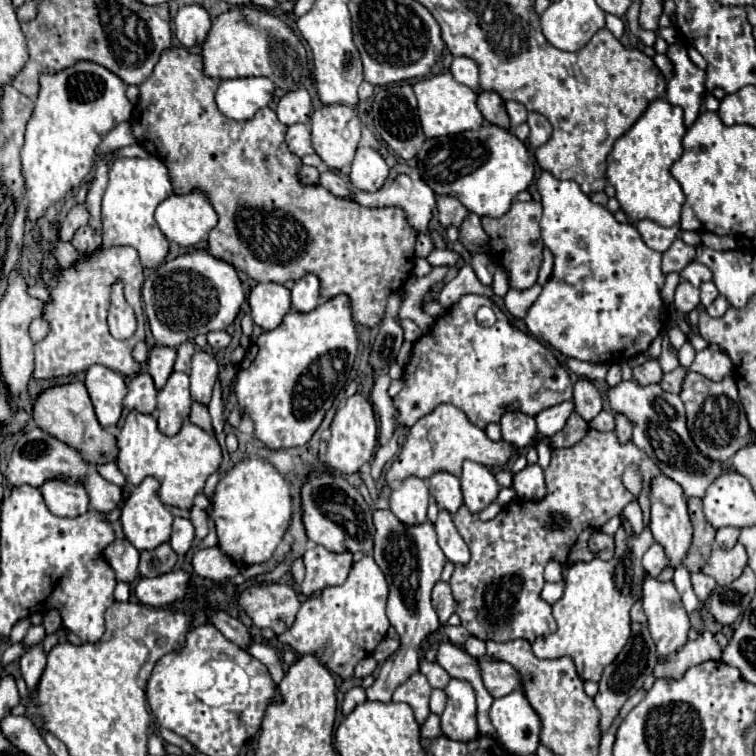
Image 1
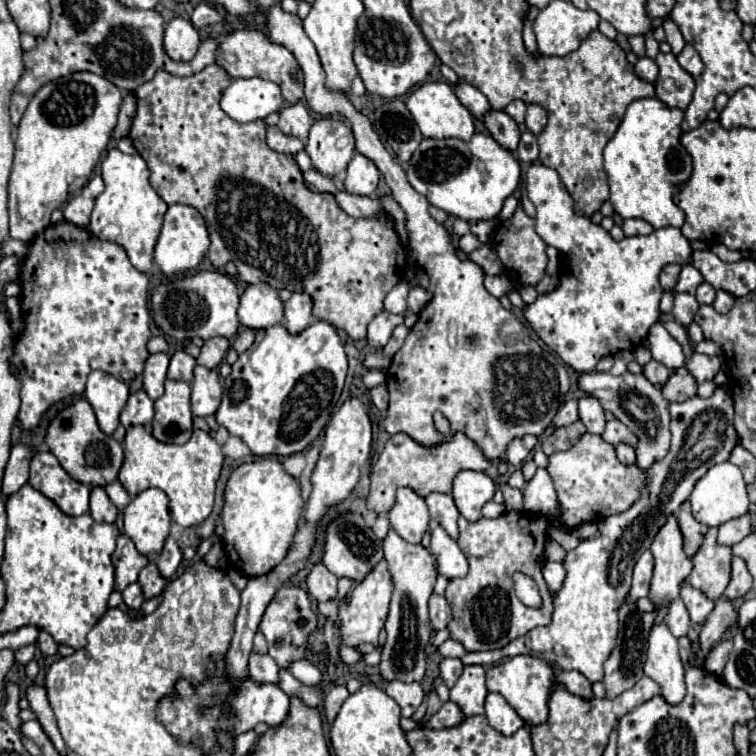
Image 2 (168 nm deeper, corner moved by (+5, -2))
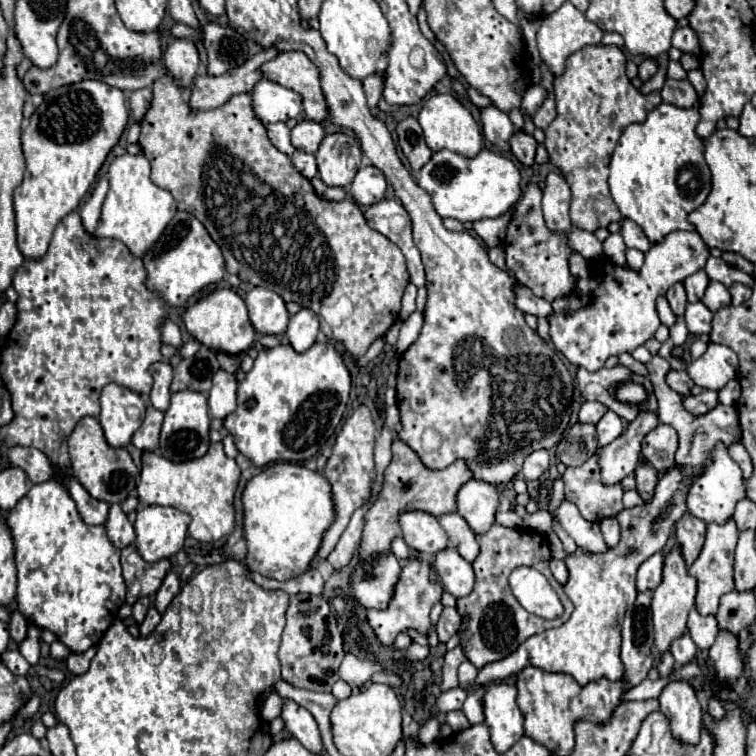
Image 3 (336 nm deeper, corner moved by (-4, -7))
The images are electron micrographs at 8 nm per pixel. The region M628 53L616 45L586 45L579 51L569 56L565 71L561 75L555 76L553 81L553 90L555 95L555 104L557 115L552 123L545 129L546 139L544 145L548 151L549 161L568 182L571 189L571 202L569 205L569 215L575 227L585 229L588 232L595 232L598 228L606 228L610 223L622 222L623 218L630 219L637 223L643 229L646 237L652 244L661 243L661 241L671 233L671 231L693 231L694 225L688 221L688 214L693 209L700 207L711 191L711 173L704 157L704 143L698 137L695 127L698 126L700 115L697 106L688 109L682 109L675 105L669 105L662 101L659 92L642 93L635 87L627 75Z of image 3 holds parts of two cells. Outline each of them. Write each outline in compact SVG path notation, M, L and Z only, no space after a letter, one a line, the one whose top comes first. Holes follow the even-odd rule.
M586 45L569 56L565 71L555 76L553 90L557 115L545 129L544 145L548 151L549 161L568 182L571 189L569 215L575 227L595 232L606 228L610 223L622 222L622 214L614 204L609 188L609 163L627 125L646 120L652 109L662 103L659 92L642 93L635 87L627 75L628 53L616 45Z
M662 102L650 111L646 120L626 126L620 140L618 140L618 144L616 144L613 155L611 156L608 183L612 199L614 199L614 204L618 206L618 210L620 210L620 213L622 214L622 218L630 219L631 221L634 221L634 223L637 223L638 226L643 229L644 234L646 234L646 237L650 239L652 244L661 243L664 237L666 237L668 233L671 233L671 231L695 230L694 225L688 221L688 214L690 214L693 209L700 207L711 191L711 173L704 157L704 143L695 131L695 127L698 126L699 120L700 115L697 106L682 109L681 107L676 107L675 105L669 105Z

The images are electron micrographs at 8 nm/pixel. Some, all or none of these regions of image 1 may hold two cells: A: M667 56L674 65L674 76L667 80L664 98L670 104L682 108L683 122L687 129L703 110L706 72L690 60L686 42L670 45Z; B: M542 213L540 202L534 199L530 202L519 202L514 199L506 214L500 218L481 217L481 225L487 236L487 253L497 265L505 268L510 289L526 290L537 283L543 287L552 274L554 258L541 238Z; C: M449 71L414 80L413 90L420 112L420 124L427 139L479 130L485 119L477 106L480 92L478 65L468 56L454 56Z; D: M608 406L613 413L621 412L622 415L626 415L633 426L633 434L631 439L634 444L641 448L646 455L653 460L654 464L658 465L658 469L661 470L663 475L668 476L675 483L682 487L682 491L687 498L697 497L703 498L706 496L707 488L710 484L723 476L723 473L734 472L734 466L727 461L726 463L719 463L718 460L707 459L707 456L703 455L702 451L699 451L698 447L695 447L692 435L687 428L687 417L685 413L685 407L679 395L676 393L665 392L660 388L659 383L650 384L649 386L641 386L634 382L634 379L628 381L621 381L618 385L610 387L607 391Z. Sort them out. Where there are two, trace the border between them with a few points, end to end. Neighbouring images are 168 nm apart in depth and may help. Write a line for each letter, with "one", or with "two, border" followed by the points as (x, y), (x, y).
A: one
B: two, border (545, 247), (541, 252), (542, 257), (537, 273), (537, 282)
C: two, border (449, 70), (457, 81), (471, 88), (476, 93)
D: one

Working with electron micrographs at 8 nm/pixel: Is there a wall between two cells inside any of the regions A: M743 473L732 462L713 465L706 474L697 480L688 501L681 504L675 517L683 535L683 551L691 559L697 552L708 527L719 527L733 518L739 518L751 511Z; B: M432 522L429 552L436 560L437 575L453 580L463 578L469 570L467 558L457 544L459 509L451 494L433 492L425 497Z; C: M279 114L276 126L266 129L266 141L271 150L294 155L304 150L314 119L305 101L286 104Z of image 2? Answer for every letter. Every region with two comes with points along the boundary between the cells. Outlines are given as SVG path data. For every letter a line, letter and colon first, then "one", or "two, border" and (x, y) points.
A: two, border (689, 501), (692, 515), (708, 526)
B: two, border (435, 524), (439, 524), (455, 540)
C: two, border (276, 127), (286, 135), (292, 135), (304, 142)

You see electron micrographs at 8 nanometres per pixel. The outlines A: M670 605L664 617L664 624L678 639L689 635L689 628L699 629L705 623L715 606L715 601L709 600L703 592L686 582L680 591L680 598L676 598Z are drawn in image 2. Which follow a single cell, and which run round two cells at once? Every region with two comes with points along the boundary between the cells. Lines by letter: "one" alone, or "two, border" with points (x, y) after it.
A: two, border (680, 596), (680, 600), (693, 627)

